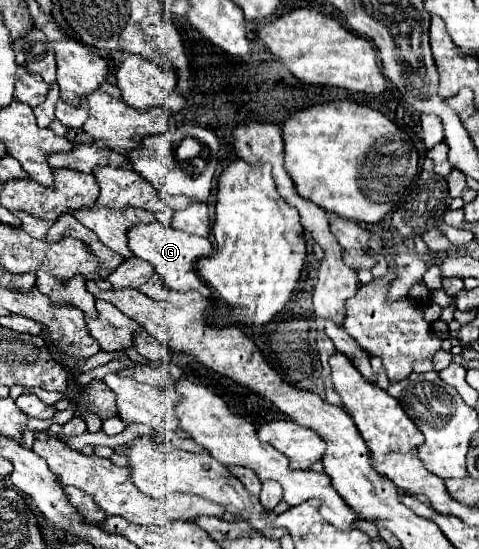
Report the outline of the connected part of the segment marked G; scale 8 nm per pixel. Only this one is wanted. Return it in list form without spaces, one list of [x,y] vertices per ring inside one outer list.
[[[150,222],[150,224],[136,224],[128,230],[128,246],[136,258],[142,258],[154,266],[154,270],[160,274],[160,278],[178,292],[184,290],[196,290],[202,296],[210,298],[210,290],[206,284],[200,282],[198,274],[194,272],[196,260],[210,256],[212,252],[212,242],[208,238],[192,236],[180,230],[174,230],[172,226],[162,226],[160,222]]]

